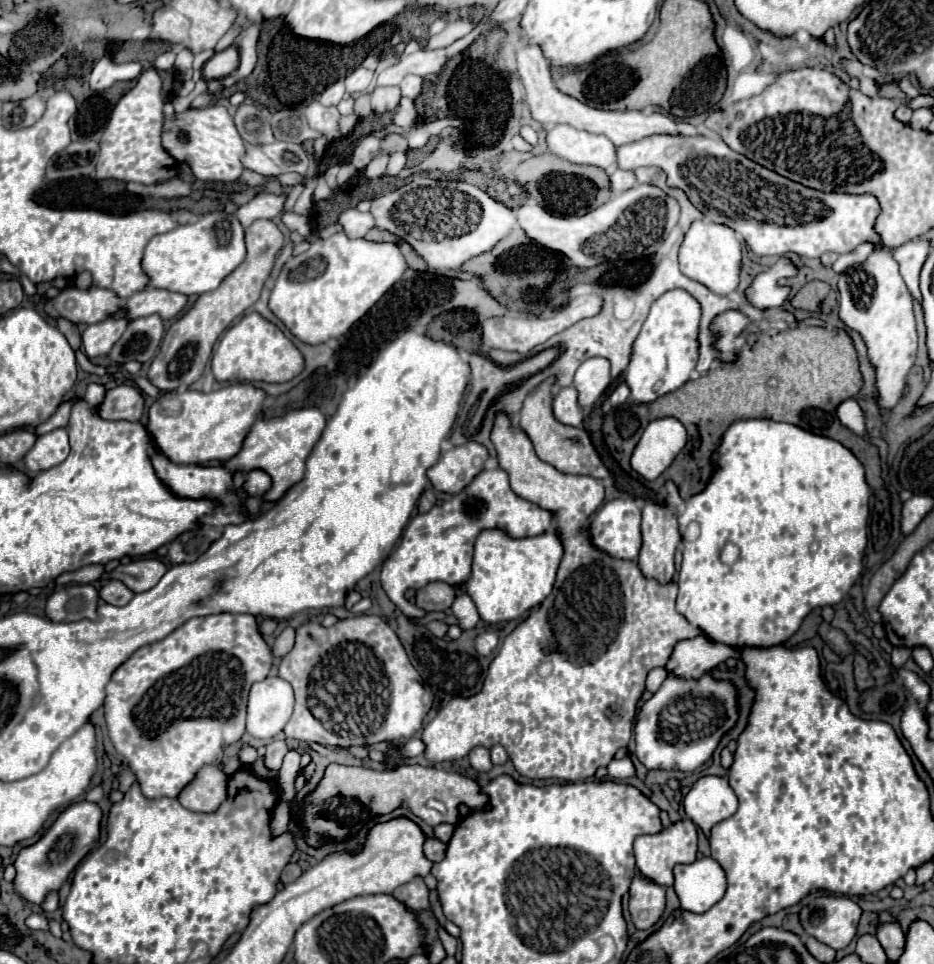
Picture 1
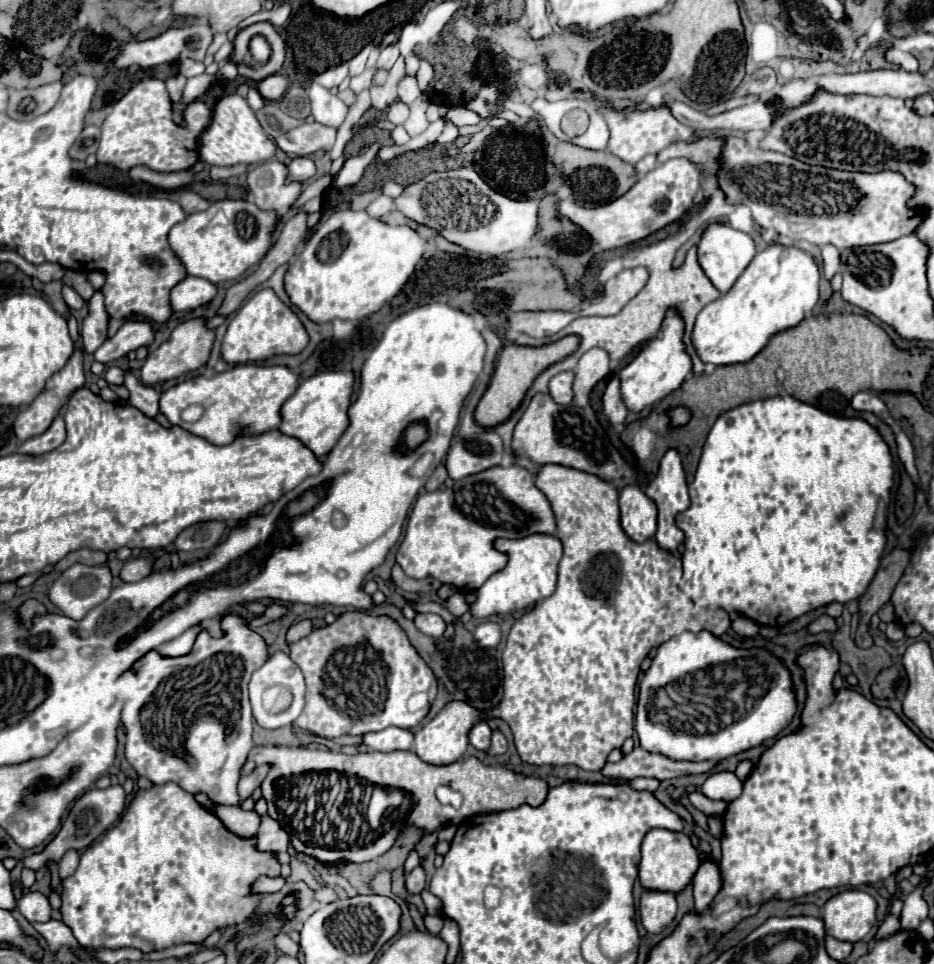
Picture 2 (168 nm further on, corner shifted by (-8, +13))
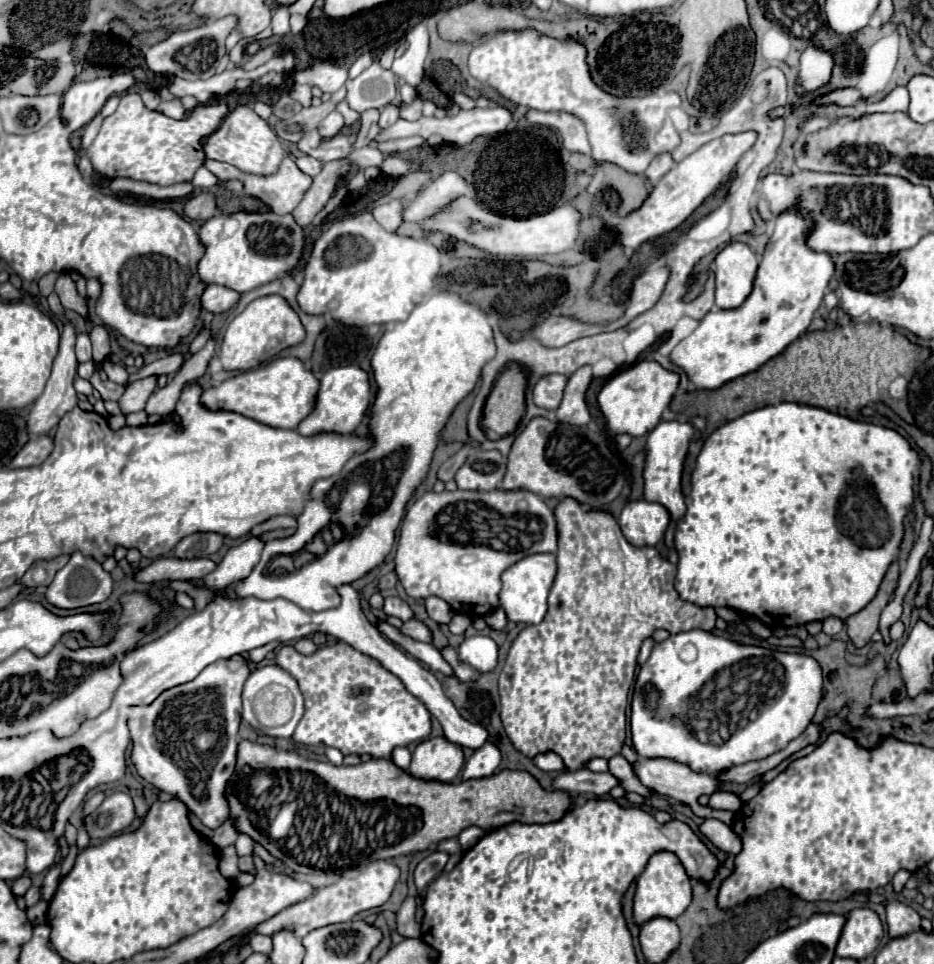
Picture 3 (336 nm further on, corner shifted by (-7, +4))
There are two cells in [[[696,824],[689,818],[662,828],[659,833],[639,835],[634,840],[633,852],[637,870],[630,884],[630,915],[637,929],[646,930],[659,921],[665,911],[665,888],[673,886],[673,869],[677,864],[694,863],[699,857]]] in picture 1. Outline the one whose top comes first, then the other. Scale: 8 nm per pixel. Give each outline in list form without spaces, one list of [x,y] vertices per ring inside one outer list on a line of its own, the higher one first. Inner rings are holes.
[[[680,818],[676,823],[662,828],[659,833],[639,835],[634,840],[633,852],[636,868],[644,877],[665,888],[673,886],[673,869],[677,864],[694,863],[699,857],[696,824],[689,818]]]
[[[635,870],[630,884],[630,915],[637,929],[646,930],[659,921],[665,911],[665,887]]]

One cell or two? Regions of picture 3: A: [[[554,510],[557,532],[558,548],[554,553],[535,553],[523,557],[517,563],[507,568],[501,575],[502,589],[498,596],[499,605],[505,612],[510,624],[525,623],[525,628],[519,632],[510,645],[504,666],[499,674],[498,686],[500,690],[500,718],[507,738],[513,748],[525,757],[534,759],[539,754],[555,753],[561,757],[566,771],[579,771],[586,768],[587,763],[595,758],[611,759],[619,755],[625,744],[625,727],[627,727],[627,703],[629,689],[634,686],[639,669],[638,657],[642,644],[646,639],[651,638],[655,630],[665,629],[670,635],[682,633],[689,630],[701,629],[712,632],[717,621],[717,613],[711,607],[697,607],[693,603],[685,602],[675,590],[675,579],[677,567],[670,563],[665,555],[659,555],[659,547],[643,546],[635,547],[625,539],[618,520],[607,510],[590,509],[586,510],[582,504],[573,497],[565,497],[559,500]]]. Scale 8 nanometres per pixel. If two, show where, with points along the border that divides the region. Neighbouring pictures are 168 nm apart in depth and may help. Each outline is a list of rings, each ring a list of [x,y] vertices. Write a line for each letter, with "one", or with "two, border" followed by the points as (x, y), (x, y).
A: two, border (556, 554), (556, 572), (547, 593), (546, 612), (539, 622), (526, 624)

